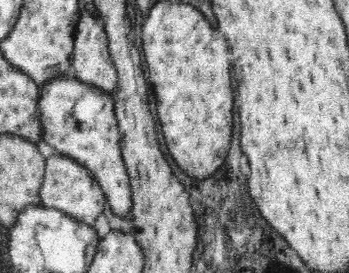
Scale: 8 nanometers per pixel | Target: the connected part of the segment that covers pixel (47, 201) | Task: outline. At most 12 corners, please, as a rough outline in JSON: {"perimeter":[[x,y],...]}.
{"perimeter":[[63,155],[45,159],[42,206],[91,226],[108,206],[91,172]]}

